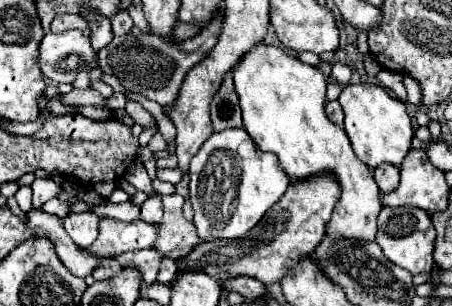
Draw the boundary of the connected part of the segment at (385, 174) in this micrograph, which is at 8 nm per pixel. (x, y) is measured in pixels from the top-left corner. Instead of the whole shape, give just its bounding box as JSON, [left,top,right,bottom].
[373,165,399,193]

